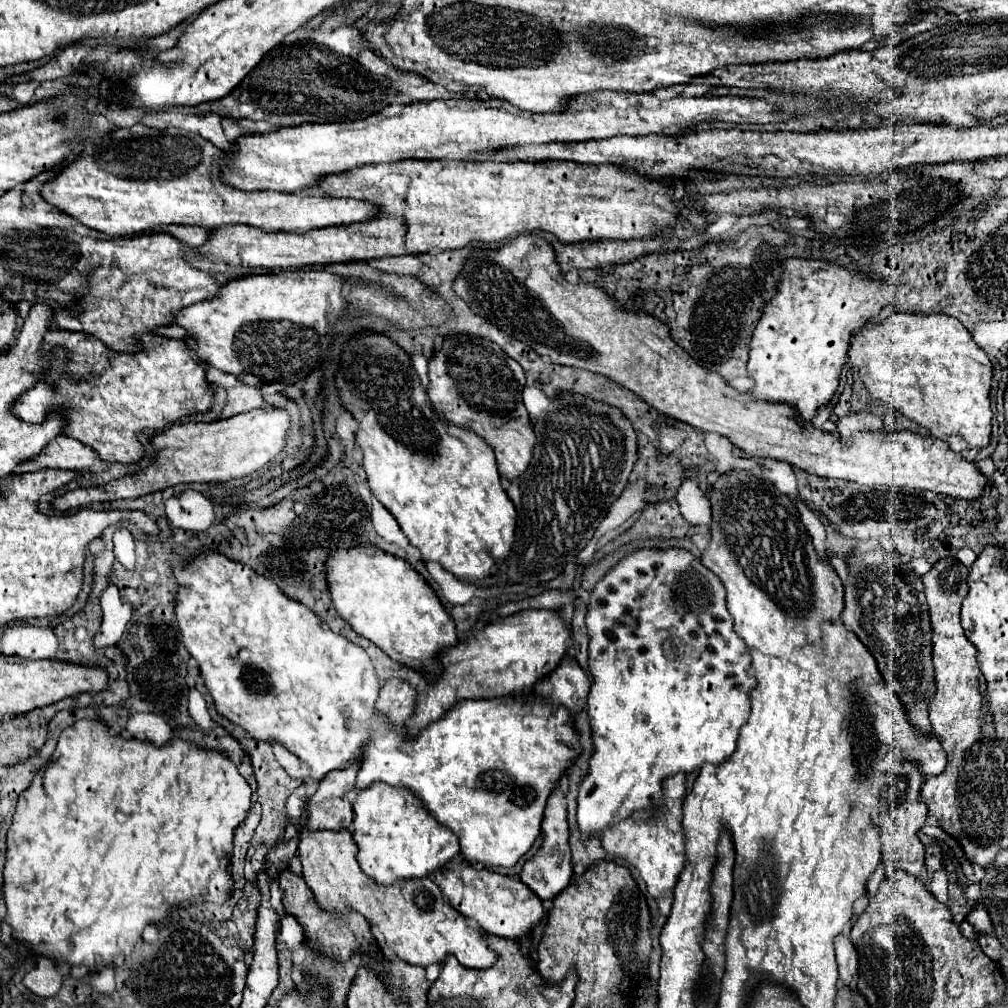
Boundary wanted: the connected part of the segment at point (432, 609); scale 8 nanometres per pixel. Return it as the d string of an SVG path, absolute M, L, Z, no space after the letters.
M365 543L361 547L349 547L349 549L335 549L325 559L325 577L331 601L337 609L337 613L365 639L373 641L377 647L381 647L393 661L407 665L411 669L417 669L419 665L433 675L441 673L441 667L437 663L437 653L445 647L453 647L457 643L455 635L455 623L449 617L449 613L443 609L439 597L435 591L427 585L427 581L401 557L389 555L381 551L379 547Z

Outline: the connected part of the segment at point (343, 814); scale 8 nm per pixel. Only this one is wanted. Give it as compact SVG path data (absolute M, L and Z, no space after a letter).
M351 765L343 771L331 771L321 779L319 789L313 797L309 797L305 807L305 817L301 817L303 827L307 823L307 829L331 829L341 831L351 825L353 817L353 805L349 793L355 789L359 765Z

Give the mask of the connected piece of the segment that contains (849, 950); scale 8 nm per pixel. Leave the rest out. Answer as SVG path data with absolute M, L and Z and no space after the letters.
M837 935L833 943L835 943L837 963L839 963L839 977L845 985L851 985L853 975L857 973L857 951L847 935Z

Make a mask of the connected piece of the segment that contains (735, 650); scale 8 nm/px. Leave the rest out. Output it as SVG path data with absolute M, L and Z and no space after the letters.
M639 549L633 551L631 555L623 557L611 571L605 573L605 577L593 587L589 601L587 601L587 633L589 633L589 673L591 673L591 691L589 691L589 701L587 701L587 711L591 717L591 727L593 727L593 743L595 743L595 753L589 763L589 775L583 779L579 797L577 797L577 823L581 829L583 839L587 839L593 833L601 833L607 825L613 825L625 817L629 817L637 809L647 809L647 807L659 807L663 799L663 779L675 773L691 773L697 771L703 763L723 763L725 759L731 757L735 751L735 741L739 735L741 725L747 721L751 703L749 703L749 693L755 689L757 681L753 675L749 675L749 665L751 665L751 655L745 645L745 641L735 633L733 629L733 617L727 611L725 603L725 593L723 593L723 583L721 579L711 573L707 567L697 561L695 555L691 555L685 549Z

